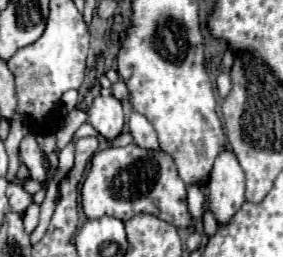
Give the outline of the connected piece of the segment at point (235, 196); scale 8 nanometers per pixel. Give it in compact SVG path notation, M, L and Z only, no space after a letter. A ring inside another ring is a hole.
M224 148L214 160L208 190L210 210L218 224L226 224L244 204L244 172L230 148Z

